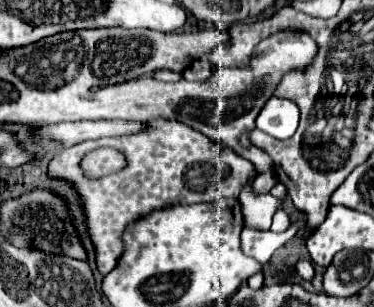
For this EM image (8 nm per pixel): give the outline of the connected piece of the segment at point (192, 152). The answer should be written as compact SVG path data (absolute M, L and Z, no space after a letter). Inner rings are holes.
M165 118L147 120L151 130L141 130L139 134L123 134L115 138L99 138L75 144L65 148L49 162L47 176L53 180L63 180L73 186L77 192L85 226L89 230L95 262L101 274L107 274L115 268L117 258L123 250L121 232L125 224L145 216L151 210L165 208L171 204L195 204L195 202L217 202L221 198L239 198L243 186L259 176L255 166L247 162L241 154L235 154L229 146L219 146L215 140L191 130L183 122L171 122ZM97 146L113 146L125 152L127 166L119 172L109 174L99 180L85 180L79 170L81 152L89 152Z

